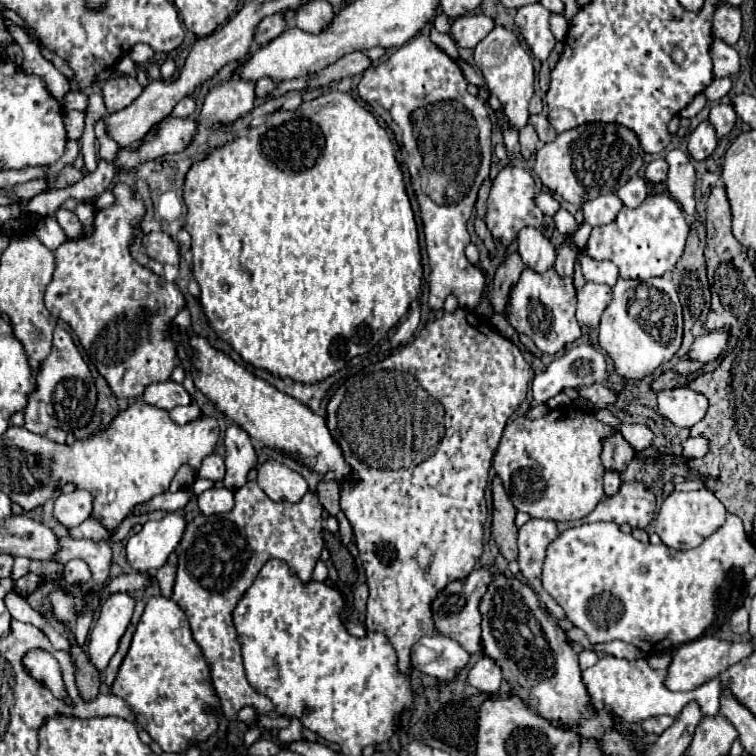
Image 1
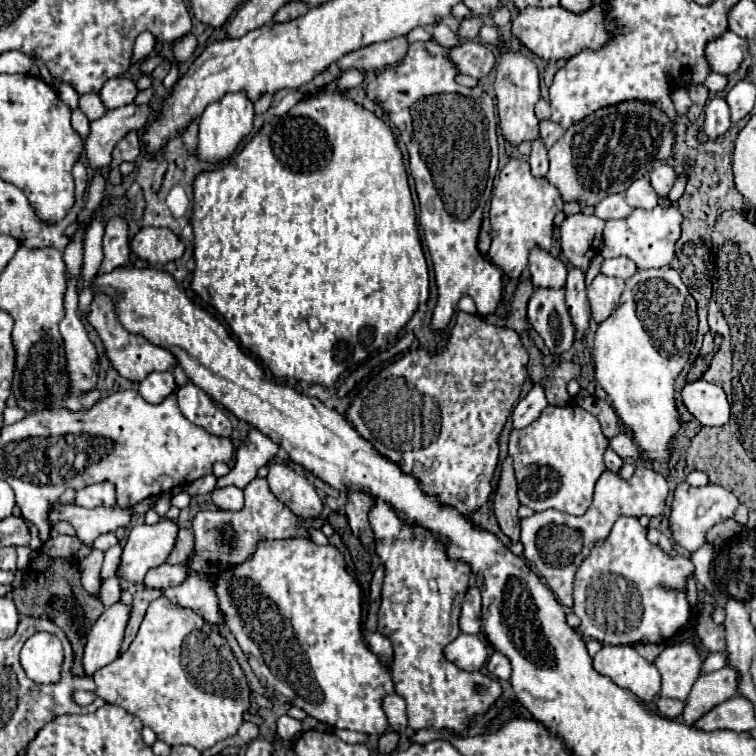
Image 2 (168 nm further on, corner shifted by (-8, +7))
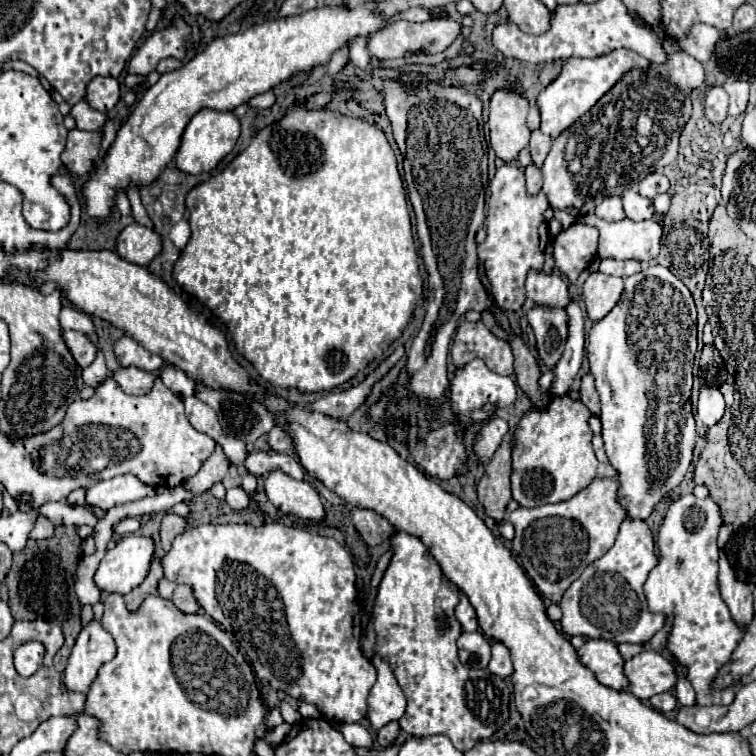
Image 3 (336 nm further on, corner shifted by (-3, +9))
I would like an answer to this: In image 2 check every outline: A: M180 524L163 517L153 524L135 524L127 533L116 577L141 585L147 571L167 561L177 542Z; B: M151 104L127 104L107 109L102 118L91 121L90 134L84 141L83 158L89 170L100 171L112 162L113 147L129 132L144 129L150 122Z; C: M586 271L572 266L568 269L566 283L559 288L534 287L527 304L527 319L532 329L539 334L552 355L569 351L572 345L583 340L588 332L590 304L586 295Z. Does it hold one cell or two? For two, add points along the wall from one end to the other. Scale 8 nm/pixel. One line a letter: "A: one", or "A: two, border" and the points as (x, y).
A: one
B: one
C: two, border (564, 287), (566, 308), (574, 323), (575, 338), (577, 340)

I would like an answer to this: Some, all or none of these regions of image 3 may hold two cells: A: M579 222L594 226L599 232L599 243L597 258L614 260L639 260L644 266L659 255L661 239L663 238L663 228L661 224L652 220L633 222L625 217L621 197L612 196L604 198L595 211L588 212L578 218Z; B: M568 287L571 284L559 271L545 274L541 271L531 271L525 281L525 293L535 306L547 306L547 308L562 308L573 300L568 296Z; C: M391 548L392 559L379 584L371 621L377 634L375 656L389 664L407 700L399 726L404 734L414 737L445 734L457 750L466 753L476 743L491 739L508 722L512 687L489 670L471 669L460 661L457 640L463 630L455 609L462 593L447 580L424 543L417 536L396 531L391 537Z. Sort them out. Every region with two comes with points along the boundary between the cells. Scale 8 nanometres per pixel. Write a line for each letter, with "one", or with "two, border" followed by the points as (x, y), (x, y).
A: two, border (594, 212), (598, 217), (608, 221), (619, 220), (624, 217)
B: one
C: one

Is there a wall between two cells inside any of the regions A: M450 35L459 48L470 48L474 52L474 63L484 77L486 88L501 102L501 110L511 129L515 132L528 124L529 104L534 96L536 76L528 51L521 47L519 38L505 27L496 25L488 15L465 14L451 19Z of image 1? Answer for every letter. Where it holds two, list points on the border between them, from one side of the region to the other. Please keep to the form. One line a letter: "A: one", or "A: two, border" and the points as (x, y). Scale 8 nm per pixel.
A: two, border (496, 25), (483, 38), (473, 50)

